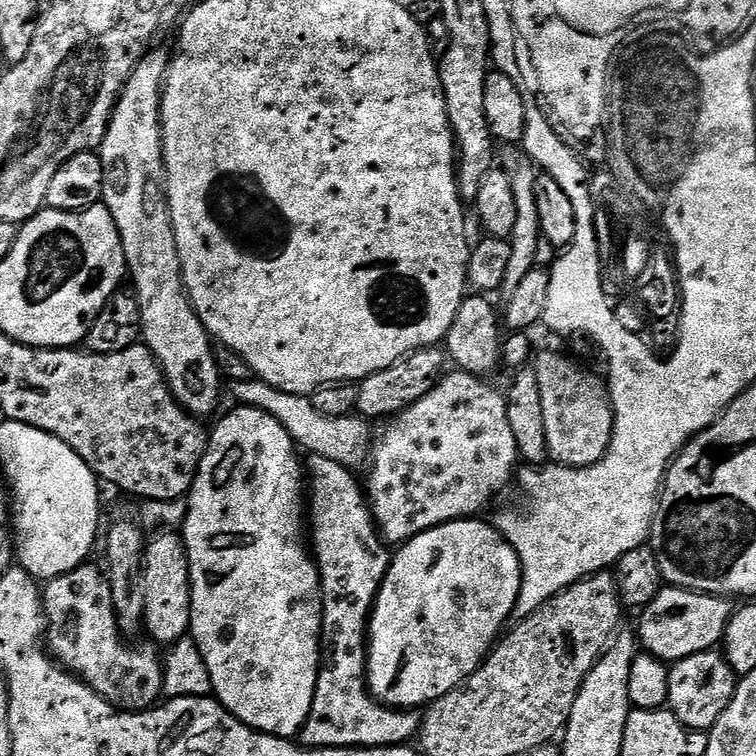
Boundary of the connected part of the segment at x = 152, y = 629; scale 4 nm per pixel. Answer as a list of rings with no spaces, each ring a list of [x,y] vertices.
[[[160,530],[147,541],[144,550],[146,606],[143,627],[157,640],[157,645],[171,646],[189,635],[192,627],[192,583],[183,535]]]

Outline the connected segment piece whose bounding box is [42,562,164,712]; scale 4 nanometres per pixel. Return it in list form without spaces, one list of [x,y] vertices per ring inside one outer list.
[[[85,562],[70,570],[70,574],[62,574],[43,585],[47,651],[59,667],[93,688],[113,708],[119,708],[121,712],[146,712],[161,699],[164,690],[164,666],[161,657],[156,657],[155,647],[131,648],[128,645],[131,643],[116,621],[114,598],[110,594],[110,582],[105,569],[92,563]]]

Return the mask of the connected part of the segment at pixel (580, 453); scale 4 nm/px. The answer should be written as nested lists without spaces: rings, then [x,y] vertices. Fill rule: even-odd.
[[[544,352],[534,360],[542,393],[542,418],[546,418],[548,455],[567,468],[589,468],[604,459],[612,441],[614,414],[609,385],[560,352]]]

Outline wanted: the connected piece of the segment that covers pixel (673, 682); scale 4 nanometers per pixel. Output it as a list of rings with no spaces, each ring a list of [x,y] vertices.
[[[719,651],[690,654],[690,658],[675,661],[668,669],[668,702],[667,707],[684,723],[686,728],[696,732],[708,732],[722,710],[730,706],[736,693],[738,673],[728,665],[728,657]]]

